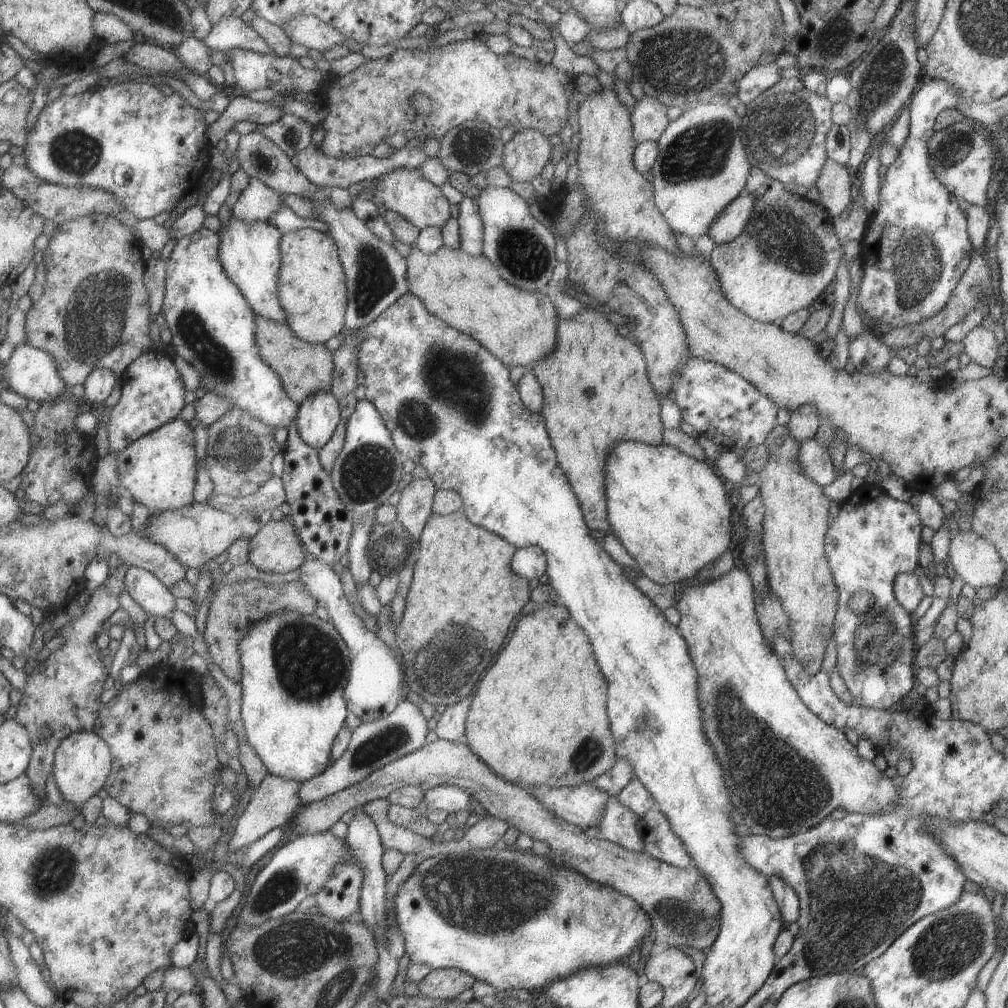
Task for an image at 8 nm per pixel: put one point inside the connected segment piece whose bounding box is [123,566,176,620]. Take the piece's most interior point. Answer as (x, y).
(154, 598)

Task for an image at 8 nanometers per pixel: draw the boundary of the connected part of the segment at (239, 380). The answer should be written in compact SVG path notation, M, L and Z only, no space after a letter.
M201 227L195 232L188 234L187 236L176 239L175 244L168 256L166 262L166 270L163 281L164 297L162 299L162 305L160 307L160 312L163 314L166 326L169 329L172 339L170 340L174 351L176 354L181 356L183 360L186 360L189 364L192 364L199 373L200 385L206 392L213 391L221 396L226 396L234 402L233 407L242 408L247 411L252 417L263 421L268 427L275 430L278 426L284 426L286 429L291 421L294 421L296 417L297 407L296 405L283 390L281 383L279 382L279 377L271 370L270 366L267 366L258 355L258 350L255 348L254 341L254 316L255 313L250 309L250 306L245 302L243 295L239 292L239 289L227 278L224 273L224 268L218 259L218 246L219 237L217 232L208 230L207 228Z

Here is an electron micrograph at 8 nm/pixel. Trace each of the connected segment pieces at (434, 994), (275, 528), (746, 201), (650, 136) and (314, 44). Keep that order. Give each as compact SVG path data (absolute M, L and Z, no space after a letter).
M456 968L431 969L416 984L419 994L428 999L453 999L463 990L471 988L474 978Z
M287 517L281 521L271 518L259 526L248 540L248 562L267 573L295 570L308 557Z
M743 190L736 196L706 228L706 234L715 245L728 243L743 230L752 213L754 198L751 193Z
M645 94L635 101L630 110L629 120L636 143L656 142L663 129L669 124L665 115L666 109L664 104Z
M293 15L284 20L280 27L291 42L302 44L307 49L314 48L319 52L341 44L345 39L340 32L331 28L331 25L313 15Z

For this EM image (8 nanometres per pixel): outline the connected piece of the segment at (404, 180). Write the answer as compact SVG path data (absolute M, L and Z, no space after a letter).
M397 167L388 170L386 173L377 175L374 179L367 181L366 189L374 190L372 196L366 198L371 200L375 206L384 206L387 211L399 213L405 220L408 220L413 226L419 230L422 228L435 225L439 227L449 218L449 202L439 191L439 187L435 186L430 180L423 178L419 169L409 167Z

